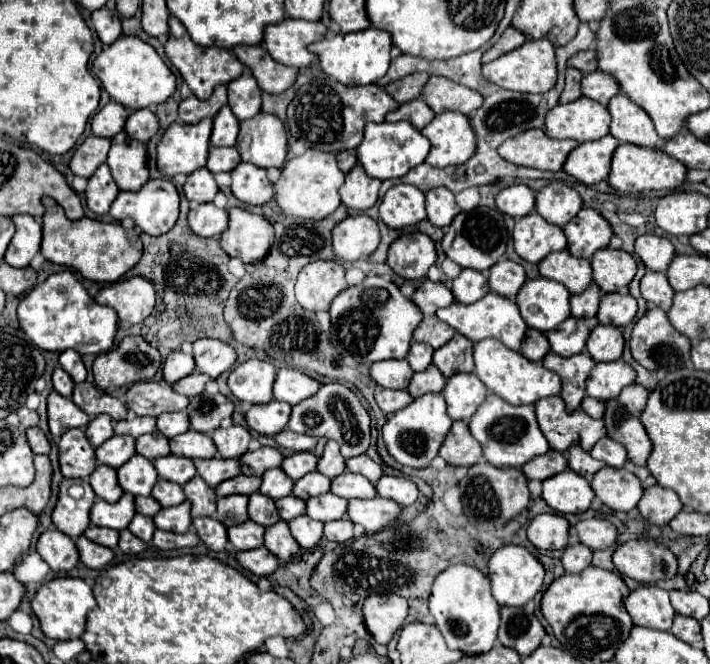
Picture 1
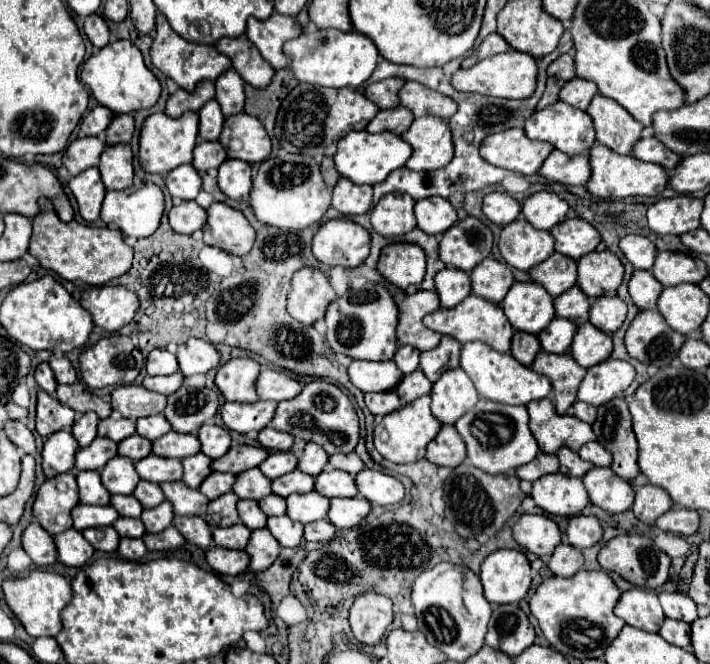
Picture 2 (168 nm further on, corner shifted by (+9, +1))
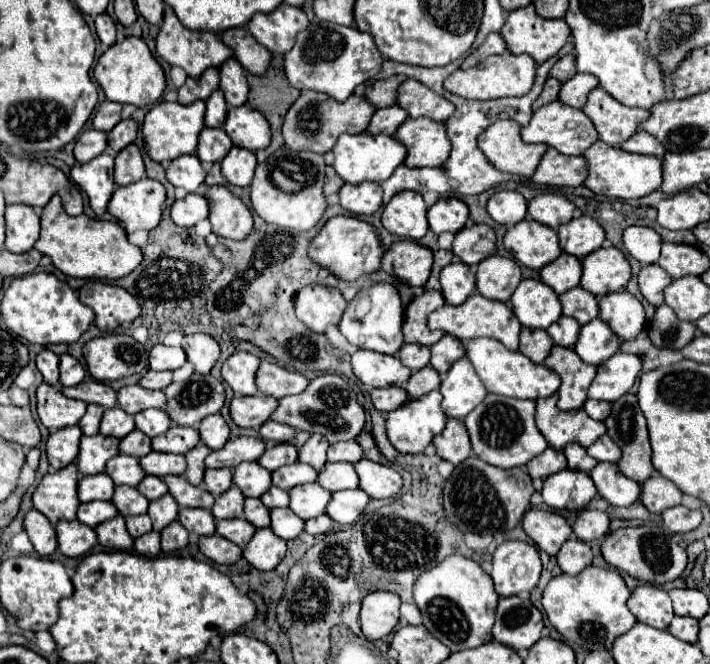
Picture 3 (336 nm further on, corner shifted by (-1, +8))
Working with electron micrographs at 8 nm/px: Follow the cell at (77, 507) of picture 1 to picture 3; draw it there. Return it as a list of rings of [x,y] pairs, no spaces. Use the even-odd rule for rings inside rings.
[[[70,463],[68,467],[42,477],[40,485],[32,493],[32,503],[50,519],[52,525],[56,525],[60,519],[72,521],[76,519],[76,509],[80,505],[76,485],[78,469],[74,463]]]

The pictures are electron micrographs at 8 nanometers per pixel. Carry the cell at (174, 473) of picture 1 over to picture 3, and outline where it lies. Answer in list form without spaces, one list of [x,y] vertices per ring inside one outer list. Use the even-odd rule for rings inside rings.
[[[156,451],[140,457],[138,463],[148,475],[156,475],[156,477],[184,475],[186,469],[184,455],[170,455],[170,453],[156,453]]]

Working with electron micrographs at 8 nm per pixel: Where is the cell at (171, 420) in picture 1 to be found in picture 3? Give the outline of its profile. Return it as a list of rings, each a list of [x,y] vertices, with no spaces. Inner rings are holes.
[[[162,409],[140,411],[134,415],[134,423],[136,423],[136,429],[142,431],[144,435],[148,435],[150,439],[166,433],[166,429],[170,429],[170,425],[172,425],[172,421],[168,419],[168,415]]]

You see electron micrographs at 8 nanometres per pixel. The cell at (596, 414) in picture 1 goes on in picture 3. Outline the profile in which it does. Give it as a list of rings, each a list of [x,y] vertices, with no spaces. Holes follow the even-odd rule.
[[[588,399],[588,401],[584,403],[584,411],[586,411],[592,419],[596,419],[596,421],[604,421],[604,419],[608,417],[608,413],[610,413],[610,403],[608,403],[608,401]]]

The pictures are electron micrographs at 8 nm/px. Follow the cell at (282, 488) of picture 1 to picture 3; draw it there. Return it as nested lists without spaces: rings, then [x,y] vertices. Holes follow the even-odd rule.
[[[240,463],[234,469],[232,483],[244,493],[244,497],[262,497],[262,493],[272,487],[270,471],[266,471],[258,463]]]

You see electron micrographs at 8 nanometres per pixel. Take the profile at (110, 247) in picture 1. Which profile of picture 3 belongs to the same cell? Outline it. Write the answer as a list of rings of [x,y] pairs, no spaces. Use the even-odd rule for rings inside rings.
[[[54,195],[40,215],[40,236],[36,241],[36,249],[42,255],[48,255],[56,269],[60,269],[66,277],[76,279],[120,279],[132,273],[140,261],[140,247],[132,245],[126,239],[126,231],[116,221],[100,221],[86,215],[70,217],[64,213],[60,197]]]

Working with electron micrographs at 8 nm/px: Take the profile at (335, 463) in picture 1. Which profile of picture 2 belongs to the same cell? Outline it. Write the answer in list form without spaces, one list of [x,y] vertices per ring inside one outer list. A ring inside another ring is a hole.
[[[308,442],[308,444],[306,444],[306,450],[304,450],[304,456],[302,456],[300,462],[298,462],[298,470],[306,472],[306,474],[310,474],[310,476],[318,476],[318,474],[326,468],[328,458],[330,458],[330,456],[324,452],[322,446],[318,446],[318,444],[314,444],[314,442]]]

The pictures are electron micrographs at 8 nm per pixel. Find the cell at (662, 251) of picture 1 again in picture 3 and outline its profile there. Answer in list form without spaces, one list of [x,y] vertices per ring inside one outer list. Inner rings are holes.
[[[632,225],[624,231],[622,235],[622,241],[624,241],[624,247],[626,251],[638,259],[642,265],[650,265],[650,263],[656,263],[658,257],[660,257],[660,247],[662,247],[662,239],[660,235],[650,229],[650,227],[638,227],[638,225]]]

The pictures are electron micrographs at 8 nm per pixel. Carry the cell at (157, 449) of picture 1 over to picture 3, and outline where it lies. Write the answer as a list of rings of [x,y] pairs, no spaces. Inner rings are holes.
[[[138,429],[132,431],[132,433],[128,433],[126,437],[122,437],[118,447],[120,447],[120,453],[130,455],[130,457],[138,457],[138,459],[152,451],[150,449],[150,439],[144,437],[144,433],[140,433]]]

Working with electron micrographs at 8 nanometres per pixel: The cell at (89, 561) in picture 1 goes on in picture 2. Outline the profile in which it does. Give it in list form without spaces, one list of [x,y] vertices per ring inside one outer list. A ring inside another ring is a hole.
[[[74,528],[54,536],[56,548],[58,548],[58,560],[66,566],[74,566],[74,568],[82,568],[90,562],[90,558],[94,556],[94,548],[84,540],[84,536],[80,532],[76,532]]]

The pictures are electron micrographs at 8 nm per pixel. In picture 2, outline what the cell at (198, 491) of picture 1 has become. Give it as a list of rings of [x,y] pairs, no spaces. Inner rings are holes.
[[[182,480],[162,484],[166,500],[172,502],[176,516],[206,516],[208,498],[200,490],[188,488]]]

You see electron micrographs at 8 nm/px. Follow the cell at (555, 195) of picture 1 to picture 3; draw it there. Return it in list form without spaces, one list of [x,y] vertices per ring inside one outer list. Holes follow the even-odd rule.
[[[552,193],[536,195],[528,203],[528,215],[534,221],[548,225],[552,229],[560,227],[562,223],[568,223],[572,219],[572,213],[574,213],[574,205],[562,195],[552,195]]]

